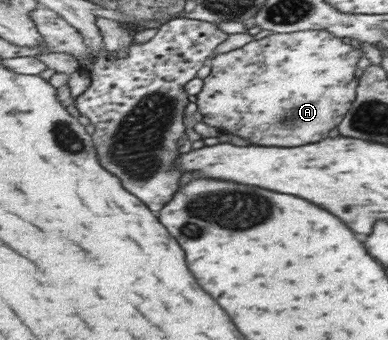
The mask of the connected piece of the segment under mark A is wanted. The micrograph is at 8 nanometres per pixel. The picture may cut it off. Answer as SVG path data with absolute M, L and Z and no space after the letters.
M299 30L291 33L272 33L253 40L236 50L212 56L211 72L205 78L202 92L195 100L202 120L224 132L248 138L252 144L264 146L302 146L314 144L330 136L344 120L357 99L359 78L356 78L362 51L329 30Z

